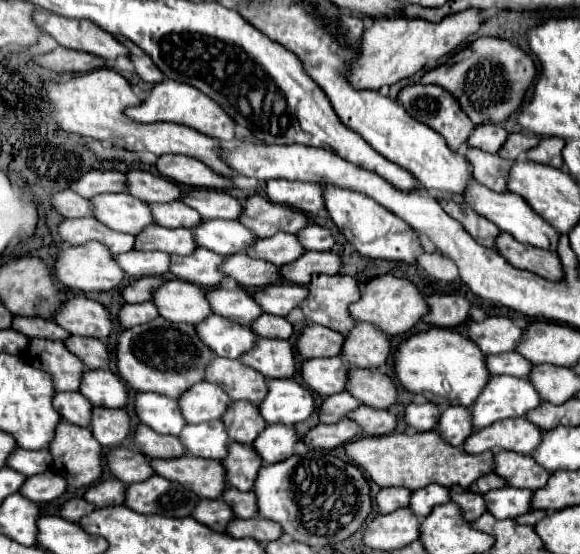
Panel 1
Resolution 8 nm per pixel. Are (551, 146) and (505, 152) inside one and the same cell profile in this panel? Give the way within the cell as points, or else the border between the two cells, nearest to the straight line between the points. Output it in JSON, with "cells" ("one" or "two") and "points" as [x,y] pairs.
{"cells":"two","points":[[524,157],[530,149],[533,149],[534,147],[536,147],[536,145],[539,145],[540,141],[543,138]]}

